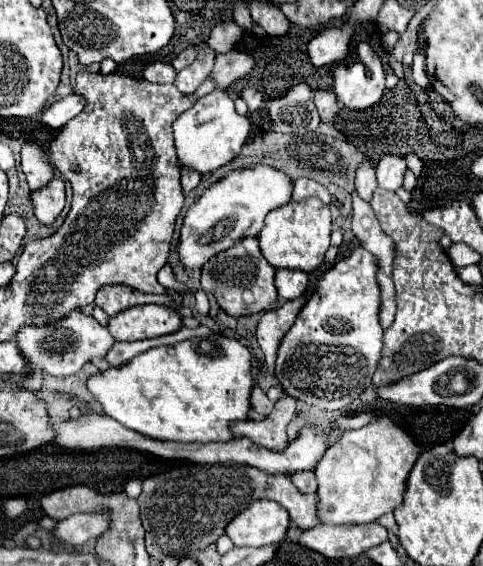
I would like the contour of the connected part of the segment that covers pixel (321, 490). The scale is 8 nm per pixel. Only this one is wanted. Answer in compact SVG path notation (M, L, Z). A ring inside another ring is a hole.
M380 417L360 429L346 431L320 459L316 465L316 479L318 479L318 519L322 523L342 525L342 523L372 523L380 515L390 513L402 505L406 479L420 455L418 443L406 433L406 429L392 421L392 417Z

